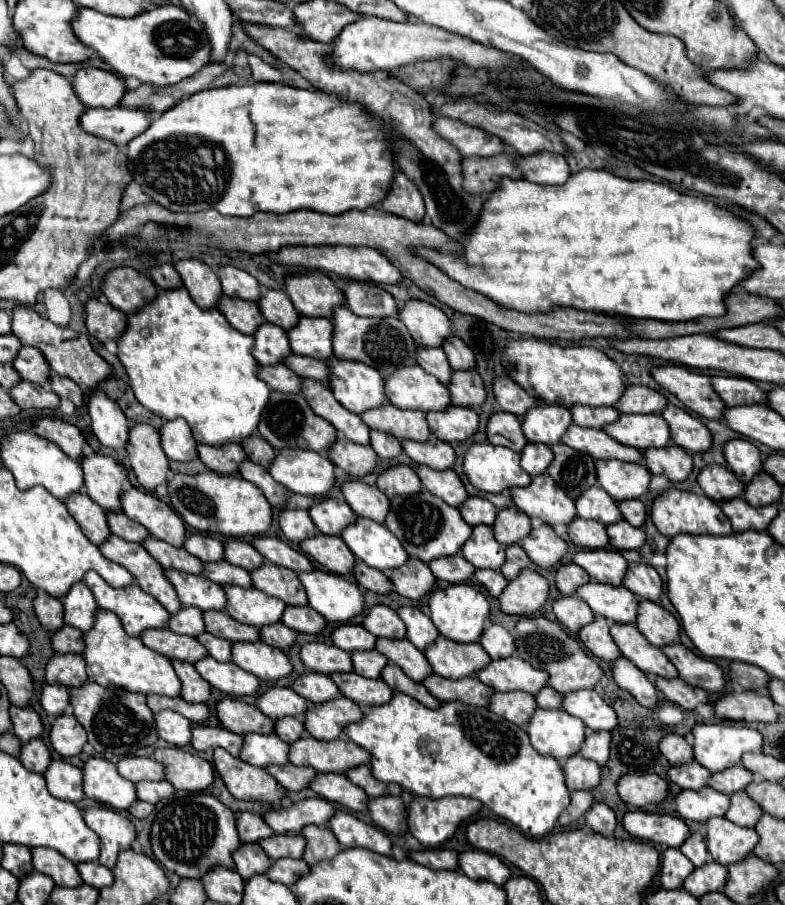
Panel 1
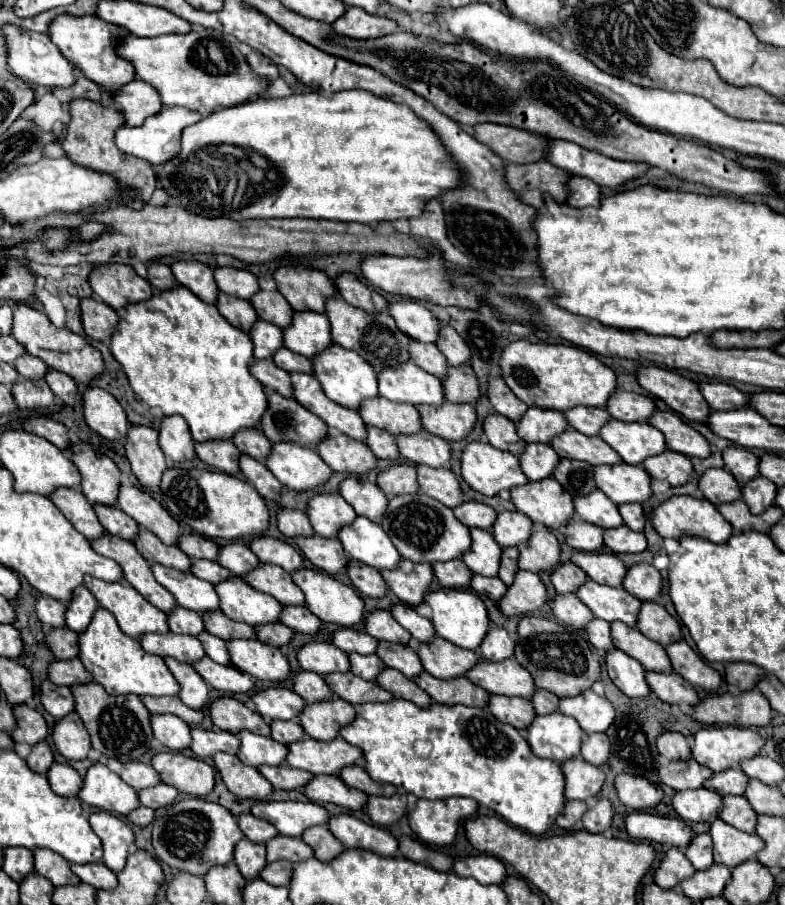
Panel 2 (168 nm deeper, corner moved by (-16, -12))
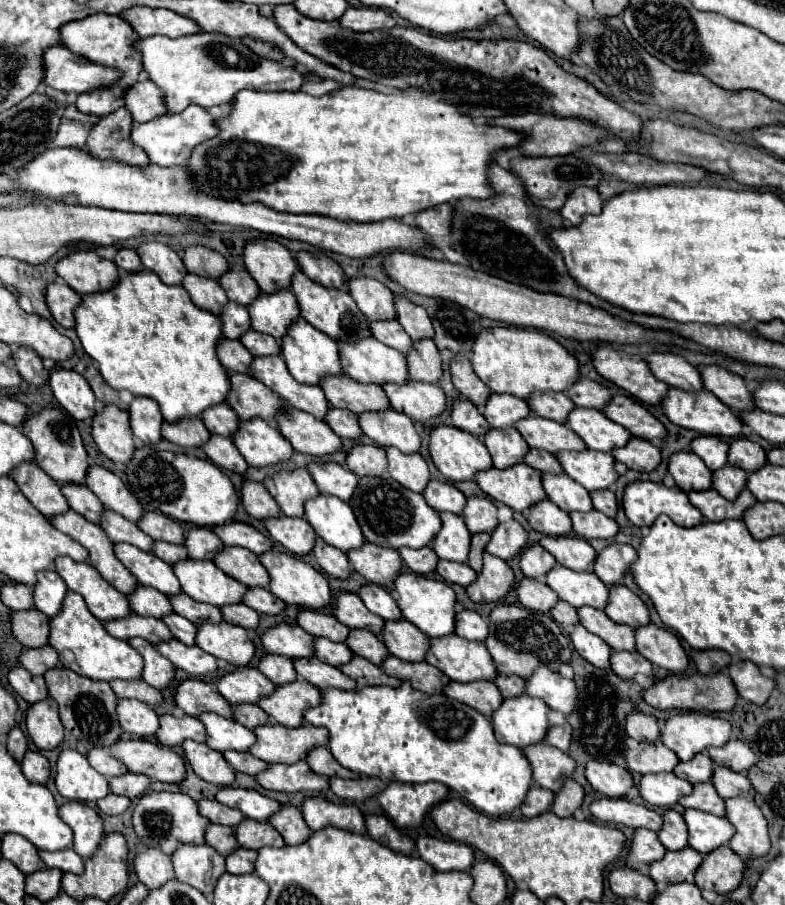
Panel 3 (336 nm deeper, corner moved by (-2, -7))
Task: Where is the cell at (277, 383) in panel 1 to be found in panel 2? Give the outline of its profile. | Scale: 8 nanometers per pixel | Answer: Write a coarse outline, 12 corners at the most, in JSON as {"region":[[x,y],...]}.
{"region":[[252,360],[252,376],[272,392],[292,396],[288,372]]}

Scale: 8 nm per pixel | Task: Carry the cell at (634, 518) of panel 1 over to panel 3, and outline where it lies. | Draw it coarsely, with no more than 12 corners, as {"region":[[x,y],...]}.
{"region":[[594,491],[592,503],[608,517],[616,517],[618,503],[612,491]]}

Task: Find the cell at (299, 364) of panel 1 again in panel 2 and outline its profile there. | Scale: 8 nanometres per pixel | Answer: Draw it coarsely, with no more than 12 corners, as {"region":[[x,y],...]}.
{"region":[[284,346],[272,360],[286,372],[312,374],[310,360]]}

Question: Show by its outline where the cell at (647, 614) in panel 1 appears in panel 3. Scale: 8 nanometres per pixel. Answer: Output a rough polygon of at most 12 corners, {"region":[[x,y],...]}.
{"region":[[626,585],[610,587],[606,615],[632,629],[650,625],[646,603]]}

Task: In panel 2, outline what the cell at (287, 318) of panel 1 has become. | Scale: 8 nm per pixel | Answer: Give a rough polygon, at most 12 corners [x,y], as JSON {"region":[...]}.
{"region":[[260,290],[250,298],[256,314],[284,328],[292,306],[280,292]]}

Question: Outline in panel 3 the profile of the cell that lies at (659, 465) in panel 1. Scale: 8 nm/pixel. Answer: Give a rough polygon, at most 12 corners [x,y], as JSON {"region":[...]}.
{"region":[[632,437],[612,457],[628,469],[650,473],[662,463],[660,449]]}

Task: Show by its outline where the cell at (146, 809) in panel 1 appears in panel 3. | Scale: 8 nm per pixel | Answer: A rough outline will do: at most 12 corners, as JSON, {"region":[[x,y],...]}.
{"region":[[114,793],[98,801],[98,809],[106,815],[122,815],[130,799]]}

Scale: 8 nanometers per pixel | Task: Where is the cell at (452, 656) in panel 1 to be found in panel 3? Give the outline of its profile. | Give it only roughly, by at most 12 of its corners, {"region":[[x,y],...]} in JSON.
{"region":[[406,619],[388,621],[382,641],[394,657],[426,661],[430,637]]}

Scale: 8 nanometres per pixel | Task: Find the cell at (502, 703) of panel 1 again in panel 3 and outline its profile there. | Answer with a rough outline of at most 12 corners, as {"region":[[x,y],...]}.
{"region":[[490,681],[450,683],[444,693],[490,717],[504,701]]}

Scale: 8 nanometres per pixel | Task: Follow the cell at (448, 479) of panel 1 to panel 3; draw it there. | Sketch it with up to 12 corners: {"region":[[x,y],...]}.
{"region":[[386,449],[390,477],[422,493],[432,479],[420,453]]}

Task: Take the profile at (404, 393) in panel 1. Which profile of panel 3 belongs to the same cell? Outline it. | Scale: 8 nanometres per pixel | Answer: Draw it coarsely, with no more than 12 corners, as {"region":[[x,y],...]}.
{"region":[[374,337],[338,343],[358,383],[408,383],[406,357]]}

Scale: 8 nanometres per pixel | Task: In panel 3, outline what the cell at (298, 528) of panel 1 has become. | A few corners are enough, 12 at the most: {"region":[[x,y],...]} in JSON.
{"region":[[244,483],[242,505],[258,521],[282,515],[262,483]]}

